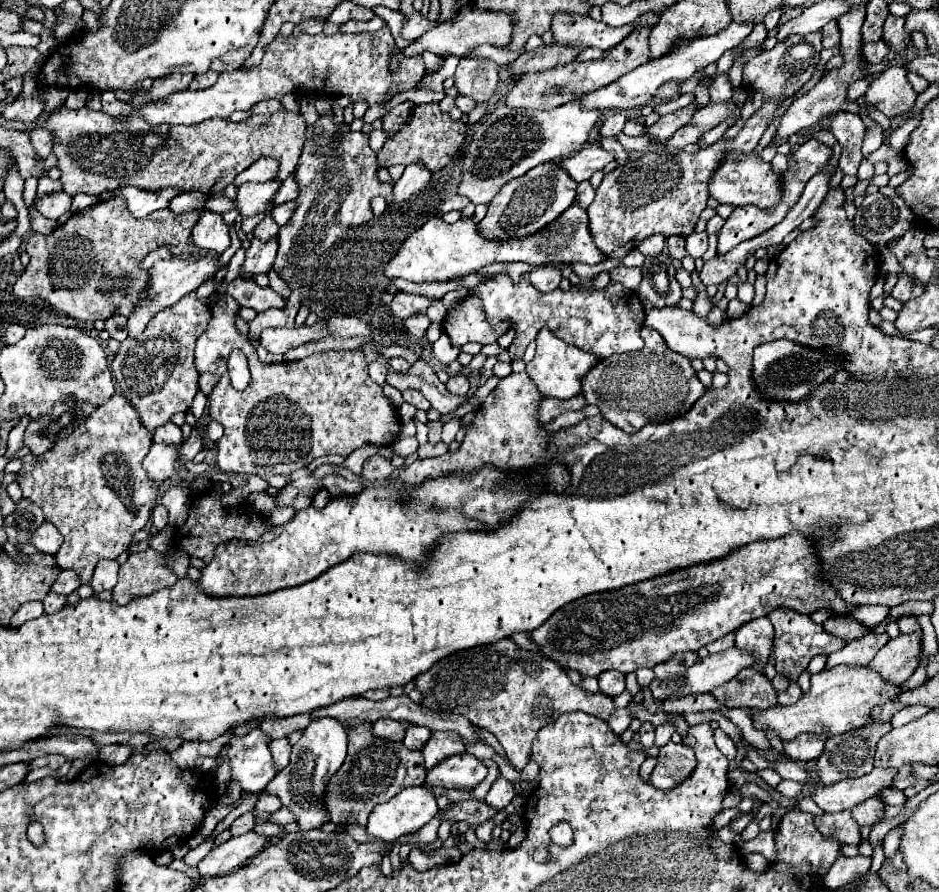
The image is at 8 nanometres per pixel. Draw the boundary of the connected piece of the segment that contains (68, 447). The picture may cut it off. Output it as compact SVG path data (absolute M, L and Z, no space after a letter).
M115 393L105 405L97 407L83 425L73 429L73 433L61 439L53 449L39 457L23 457L25 467L19 471L23 497L39 505L43 509L45 521L53 523L65 537L61 549L55 555L55 561L61 569L73 569L81 583L91 581L93 567L99 559L117 559L123 551L127 551L131 535L143 529L151 517L153 505L159 497L159 483L149 479L147 471L143 469L143 459L149 453L151 443L151 433L141 423L137 409L123 395Z

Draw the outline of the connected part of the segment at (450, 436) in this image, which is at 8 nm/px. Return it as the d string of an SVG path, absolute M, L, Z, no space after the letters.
M459 417L447 421L447 423L443 425L443 443L447 443L447 445L453 443L453 439L455 439L455 435L457 435L459 429L461 429L461 419L459 419Z

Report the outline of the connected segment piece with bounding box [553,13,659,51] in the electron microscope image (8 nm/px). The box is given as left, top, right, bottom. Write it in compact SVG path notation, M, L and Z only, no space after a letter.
M647 13L647 15L641 15L641 19L637 19L631 25L613 29L603 21L593 21L591 17L577 19L577 15L557 15L557 19L553 21L553 39L569 49L597 47L597 49L605 51L609 47L615 47L629 31L633 31L633 27L655 25L657 19L659 19L659 15Z

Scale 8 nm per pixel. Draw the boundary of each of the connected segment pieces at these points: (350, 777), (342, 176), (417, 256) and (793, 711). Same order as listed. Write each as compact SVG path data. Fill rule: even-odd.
M371 725L349 729L349 751L341 769L329 779L325 789L323 807L329 821L335 825L367 825L367 817L375 805L387 803L393 795L411 785L423 785L425 765L423 753L411 751L403 743L377 739L371 733Z
M319 115L319 119L307 127L303 153L295 171L299 185L297 209L289 223L279 227L279 251L273 269L289 285L291 295L287 305L281 309L269 309L259 313L249 323L249 335L265 331L265 327L295 327L295 318L305 273L319 261L319 257L335 245L351 227L367 223L373 217L371 199L383 195L391 203L391 185L377 179L377 155L369 147L369 137L363 131L351 131L349 125L337 125L333 115Z
M573 203L565 209L553 223L543 227L541 231L521 237L521 239L487 239L479 233L477 221L473 217L461 217L455 223L445 223L441 217L431 217L421 229L417 229L405 243L401 251L385 265L385 275L389 279L407 279L413 283L431 283L431 281L447 281L467 273L475 273L485 265L503 261L523 261L533 267L545 263L601 263L605 255L595 247L593 237L589 233L589 217L587 209Z
M837 665L833 669L823 669L821 673L811 675L811 689L803 693L797 703L787 707L775 705L765 711L755 711L751 715L751 721L757 731L773 731L781 741L791 741L801 733L829 733L833 737L867 725L869 711L875 705L883 707L881 721L889 721L895 715L897 707L901 707L901 703L895 701L897 693L901 693L901 687L883 681L881 675L867 667Z

